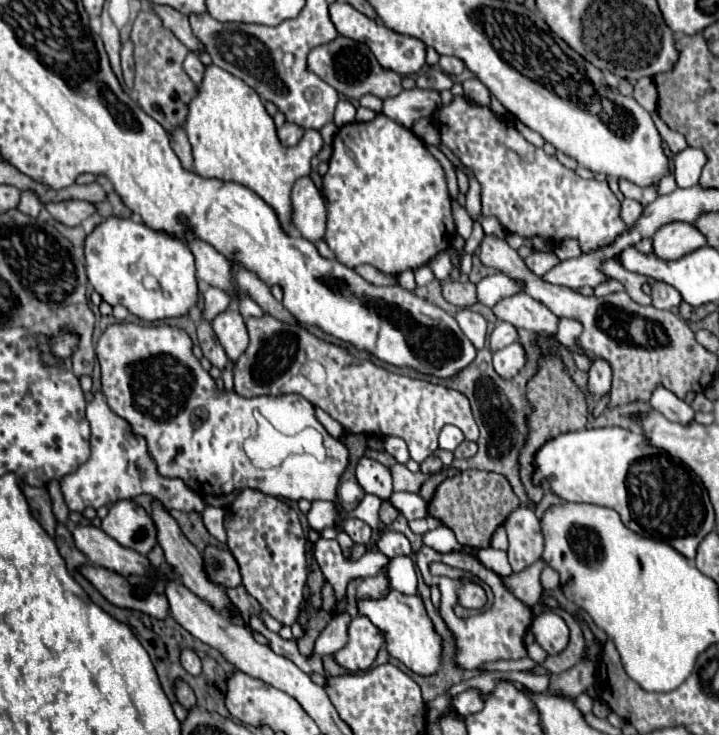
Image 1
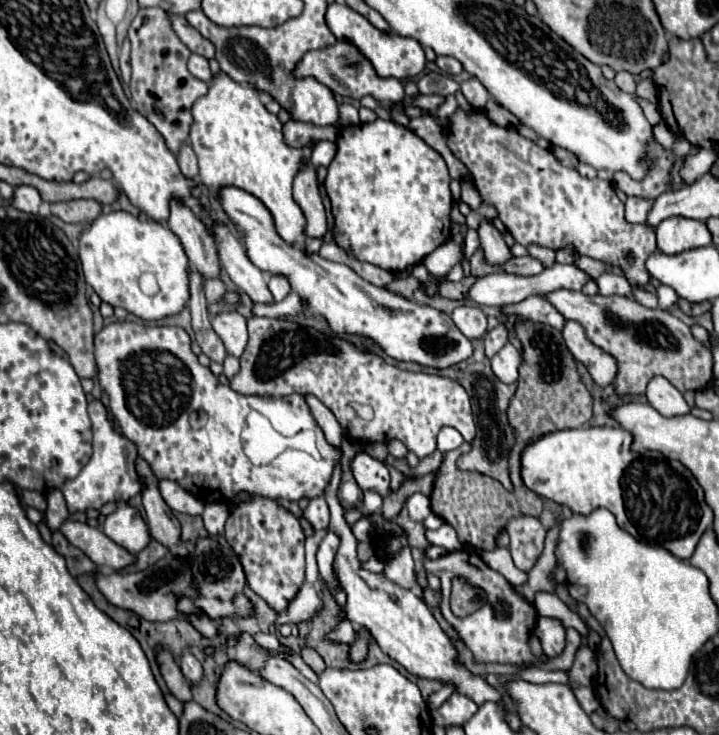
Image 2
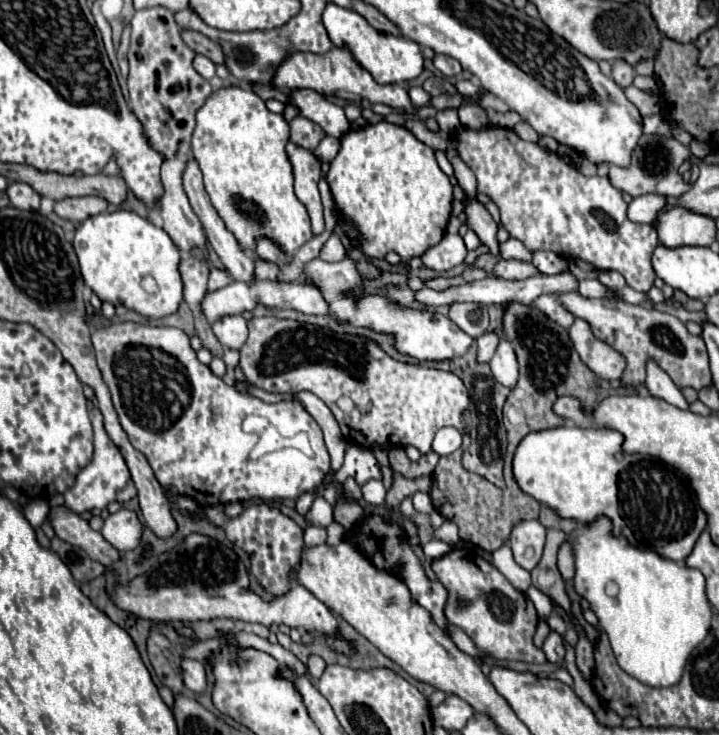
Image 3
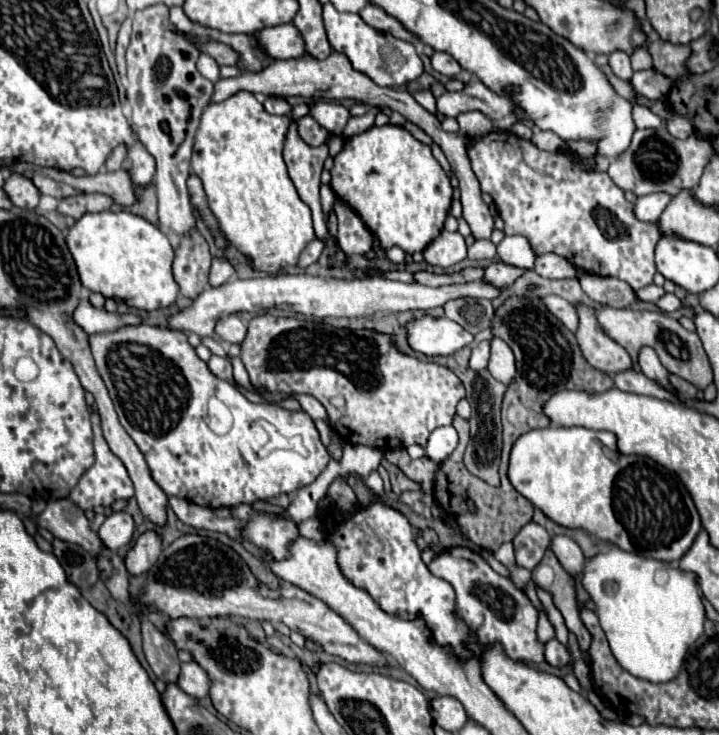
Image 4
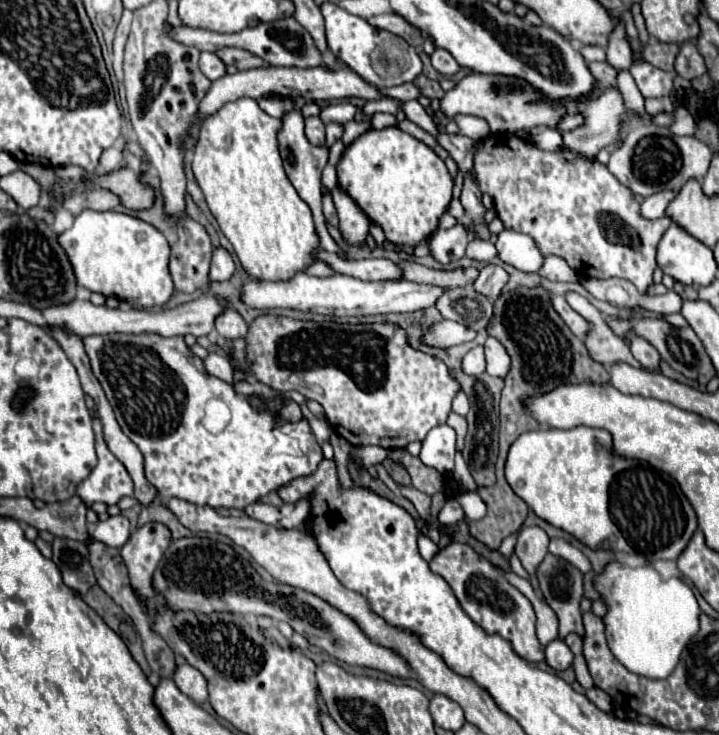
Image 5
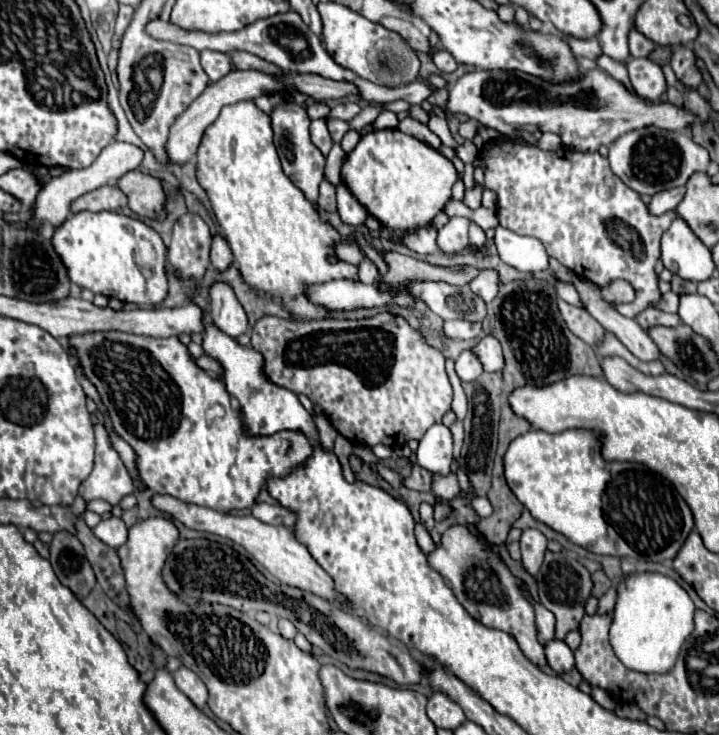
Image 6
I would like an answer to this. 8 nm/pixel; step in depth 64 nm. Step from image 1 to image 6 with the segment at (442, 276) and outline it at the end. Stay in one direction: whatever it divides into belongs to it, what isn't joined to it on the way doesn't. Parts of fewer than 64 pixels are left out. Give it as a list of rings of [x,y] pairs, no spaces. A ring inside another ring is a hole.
[[[452,218],[444,228],[438,230],[438,248],[446,254],[446,256],[454,256],[460,250],[464,250],[470,242],[468,242],[468,226],[470,220],[468,218]]]

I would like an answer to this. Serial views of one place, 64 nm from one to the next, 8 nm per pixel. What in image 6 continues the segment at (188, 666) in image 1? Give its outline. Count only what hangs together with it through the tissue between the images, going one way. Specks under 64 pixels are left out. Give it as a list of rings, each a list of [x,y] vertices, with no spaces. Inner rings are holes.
[[[180,666],[172,676],[174,676],[176,686],[178,686],[198,708],[204,708],[204,706],[206,706],[208,690],[206,690],[206,684],[200,680],[198,674],[194,674],[194,672],[192,672],[190,668],[186,668],[186,666]]]

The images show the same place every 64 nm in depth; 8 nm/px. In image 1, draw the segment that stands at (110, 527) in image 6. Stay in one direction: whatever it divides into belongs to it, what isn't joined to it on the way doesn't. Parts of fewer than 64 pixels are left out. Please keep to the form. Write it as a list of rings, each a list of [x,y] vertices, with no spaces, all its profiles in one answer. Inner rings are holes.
[[[118,500],[116,504],[112,504],[106,518],[102,520],[100,528],[110,538],[114,538],[120,546],[132,548],[138,554],[148,554],[158,544],[158,532],[156,532],[156,524],[154,524],[152,516],[140,504],[136,504],[134,500]]]

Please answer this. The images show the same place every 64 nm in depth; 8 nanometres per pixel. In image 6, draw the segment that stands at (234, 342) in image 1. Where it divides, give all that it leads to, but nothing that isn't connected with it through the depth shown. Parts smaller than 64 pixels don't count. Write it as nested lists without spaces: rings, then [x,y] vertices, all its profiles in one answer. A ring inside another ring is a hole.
[[[218,282],[210,288],[210,296],[212,296],[210,318],[212,318],[214,326],[232,338],[244,334],[248,330],[248,320],[246,320],[246,314],[242,310],[240,302],[236,300],[232,288]]]

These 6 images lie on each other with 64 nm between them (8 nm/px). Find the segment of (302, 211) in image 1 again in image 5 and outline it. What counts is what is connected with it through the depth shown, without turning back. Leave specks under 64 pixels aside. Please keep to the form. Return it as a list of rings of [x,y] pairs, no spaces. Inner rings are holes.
[[[294,108],[292,112],[288,112],[282,118],[282,130],[278,134],[280,140],[280,154],[284,160],[284,170],[292,182],[292,186],[298,190],[300,198],[310,206],[312,214],[314,214],[314,224],[316,224],[316,232],[320,238],[320,246],[326,252],[338,252],[336,242],[330,238],[326,222],[324,222],[324,214],[322,214],[322,184],[320,184],[320,174],[328,162],[328,146],[312,146],[306,136],[304,136],[304,116],[300,114],[298,108]]]

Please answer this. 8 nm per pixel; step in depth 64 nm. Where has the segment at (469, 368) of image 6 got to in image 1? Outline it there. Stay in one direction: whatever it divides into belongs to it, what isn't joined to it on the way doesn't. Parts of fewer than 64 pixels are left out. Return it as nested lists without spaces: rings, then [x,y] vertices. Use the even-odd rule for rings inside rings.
[[[498,322],[494,332],[488,336],[492,352],[496,352],[496,350],[500,350],[500,348],[504,348],[516,340],[518,340],[518,330],[510,322]]]

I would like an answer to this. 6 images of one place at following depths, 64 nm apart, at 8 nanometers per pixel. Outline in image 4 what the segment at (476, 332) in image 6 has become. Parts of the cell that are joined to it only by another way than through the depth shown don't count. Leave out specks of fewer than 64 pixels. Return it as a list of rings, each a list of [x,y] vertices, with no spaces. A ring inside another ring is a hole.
[[[428,314],[406,322],[406,334],[408,346],[424,356],[450,356],[474,340],[470,332],[446,316],[432,318]]]

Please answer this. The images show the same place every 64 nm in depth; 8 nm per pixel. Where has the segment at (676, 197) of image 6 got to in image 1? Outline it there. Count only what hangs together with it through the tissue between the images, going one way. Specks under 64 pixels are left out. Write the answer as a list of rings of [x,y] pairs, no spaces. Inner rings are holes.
[[[622,200],[620,216],[622,216],[626,226],[632,226],[634,218],[640,218],[640,214],[642,214],[642,206],[638,206],[638,202],[634,202],[634,200]]]

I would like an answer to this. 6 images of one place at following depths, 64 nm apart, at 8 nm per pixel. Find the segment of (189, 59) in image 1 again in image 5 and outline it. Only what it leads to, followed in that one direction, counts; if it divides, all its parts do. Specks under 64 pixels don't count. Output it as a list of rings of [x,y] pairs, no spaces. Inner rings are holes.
[[[202,52],[202,54],[200,54],[200,70],[202,70],[202,74],[204,74],[206,78],[210,78],[212,82],[218,80],[218,78],[222,78],[222,76],[226,74],[224,62],[222,62],[216,54],[212,54],[212,52]]]

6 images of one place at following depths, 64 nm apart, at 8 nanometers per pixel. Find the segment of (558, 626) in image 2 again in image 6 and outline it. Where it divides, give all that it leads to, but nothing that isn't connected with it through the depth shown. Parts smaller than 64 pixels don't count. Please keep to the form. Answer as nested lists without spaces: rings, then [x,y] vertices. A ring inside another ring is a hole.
[[[552,640],[546,644],[546,660],[550,668],[558,674],[574,668],[574,652],[562,640]]]

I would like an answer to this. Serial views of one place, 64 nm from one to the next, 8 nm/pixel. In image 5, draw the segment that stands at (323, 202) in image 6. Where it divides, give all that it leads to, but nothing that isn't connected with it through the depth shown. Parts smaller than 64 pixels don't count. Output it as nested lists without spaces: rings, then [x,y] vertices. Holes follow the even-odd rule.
[[[324,190],[324,216],[326,216],[326,222],[332,224],[332,226],[338,226],[338,216],[336,214],[336,208],[334,208],[334,202],[332,202],[332,196]]]

